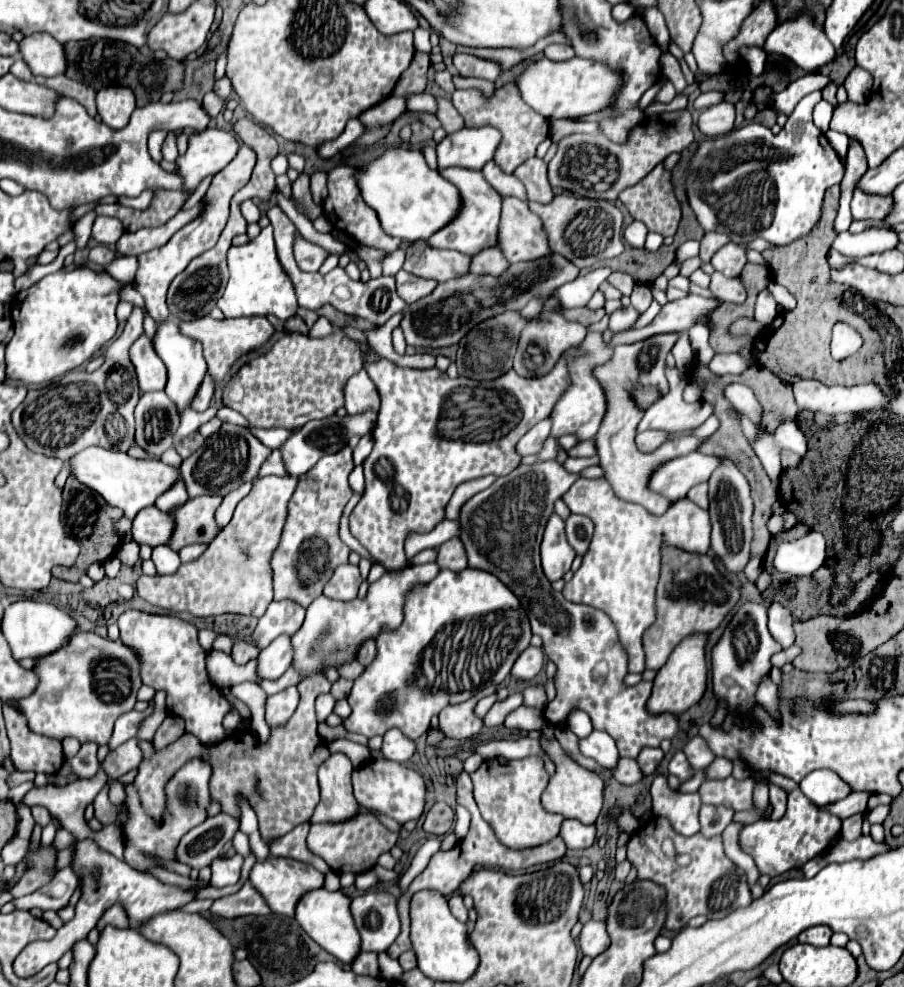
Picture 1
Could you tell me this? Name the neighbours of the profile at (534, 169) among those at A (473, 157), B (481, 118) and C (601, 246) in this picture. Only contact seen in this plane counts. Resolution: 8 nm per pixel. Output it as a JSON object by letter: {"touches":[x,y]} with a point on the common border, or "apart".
{"A":"apart","B":{"touches":[522,163]},"C":{"touches":[542,202]}}

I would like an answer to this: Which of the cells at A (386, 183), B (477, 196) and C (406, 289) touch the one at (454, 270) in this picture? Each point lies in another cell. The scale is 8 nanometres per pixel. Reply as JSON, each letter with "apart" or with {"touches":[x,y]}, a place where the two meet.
{"A":{"touches":[418,240]},"B":{"touches":[448,249]},"C":{"touches":[420,276]}}

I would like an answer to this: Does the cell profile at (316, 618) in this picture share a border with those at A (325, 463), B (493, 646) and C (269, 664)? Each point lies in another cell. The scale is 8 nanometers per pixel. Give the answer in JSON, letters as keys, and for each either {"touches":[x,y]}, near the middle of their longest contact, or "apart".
{"A":{"touches":[312,601]},"B":{"touches":[403,605]},"C":{"touches":[293,650]}}

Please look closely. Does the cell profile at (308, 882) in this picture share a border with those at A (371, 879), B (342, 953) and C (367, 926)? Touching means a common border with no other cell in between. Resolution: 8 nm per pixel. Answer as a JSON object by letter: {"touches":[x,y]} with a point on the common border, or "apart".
{"A":"apart","B":{"touches":[302,896]},"C":"apart"}

